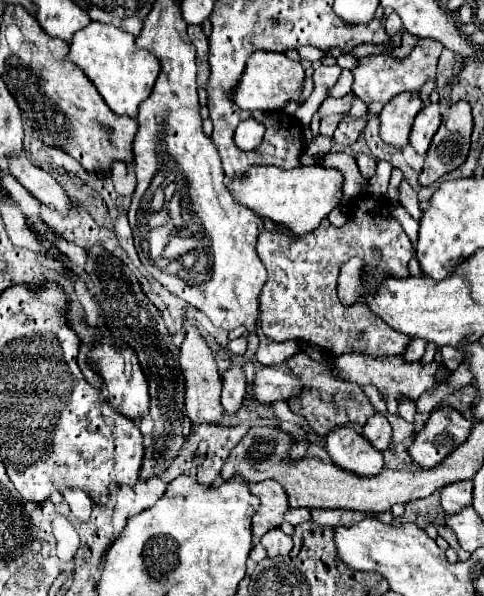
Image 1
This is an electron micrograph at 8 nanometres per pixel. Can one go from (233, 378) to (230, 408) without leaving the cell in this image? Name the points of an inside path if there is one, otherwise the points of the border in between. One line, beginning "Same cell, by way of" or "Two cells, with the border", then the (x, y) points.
Same cell, by way of (236, 402)

